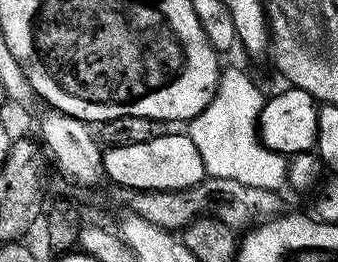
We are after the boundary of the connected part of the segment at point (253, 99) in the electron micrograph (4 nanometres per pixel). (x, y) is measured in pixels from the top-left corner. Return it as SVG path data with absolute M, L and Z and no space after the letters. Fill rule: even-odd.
M232 68L221 75L214 98L193 120L187 121L186 135L198 146L202 154L204 170L208 176L234 178L234 182L246 182L246 186L258 186L274 193L288 184L288 164L285 157L272 152L258 142L258 121L264 109L265 93L255 79Z

